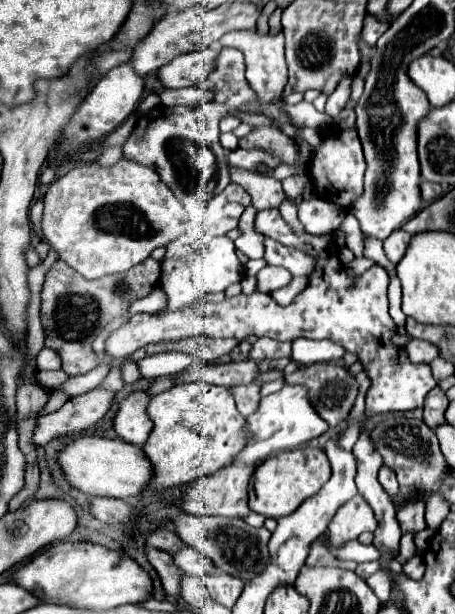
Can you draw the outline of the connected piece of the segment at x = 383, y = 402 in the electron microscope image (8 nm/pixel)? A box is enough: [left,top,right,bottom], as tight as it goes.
[107,210,437,416]

